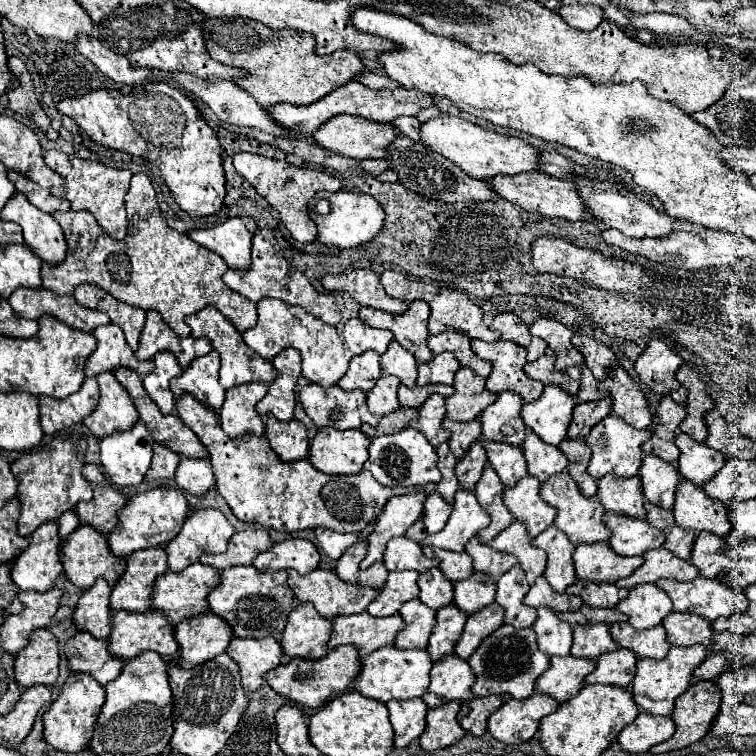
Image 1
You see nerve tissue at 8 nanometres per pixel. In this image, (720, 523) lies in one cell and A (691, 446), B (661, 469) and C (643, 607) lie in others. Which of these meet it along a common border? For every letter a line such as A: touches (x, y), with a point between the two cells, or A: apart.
A: touches (691, 481)
B: touches (675, 492)
C: apart

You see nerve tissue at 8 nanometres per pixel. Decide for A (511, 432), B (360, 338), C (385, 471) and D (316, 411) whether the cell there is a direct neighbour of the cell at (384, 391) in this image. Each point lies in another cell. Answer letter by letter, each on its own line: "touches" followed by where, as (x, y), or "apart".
A: apart
B: apart
C: apart
D: touches (369, 408)

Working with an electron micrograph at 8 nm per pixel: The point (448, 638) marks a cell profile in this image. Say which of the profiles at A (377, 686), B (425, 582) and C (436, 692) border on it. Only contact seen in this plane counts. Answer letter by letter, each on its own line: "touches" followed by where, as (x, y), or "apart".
A: touches (429, 654)
B: touches (443, 605)
C: touches (443, 656)

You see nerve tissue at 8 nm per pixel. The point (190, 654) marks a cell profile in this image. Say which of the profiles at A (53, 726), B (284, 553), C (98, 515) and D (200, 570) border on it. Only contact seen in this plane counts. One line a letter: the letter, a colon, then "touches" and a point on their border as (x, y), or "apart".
A: apart
B: apart
C: apart
D: touches (191, 616)

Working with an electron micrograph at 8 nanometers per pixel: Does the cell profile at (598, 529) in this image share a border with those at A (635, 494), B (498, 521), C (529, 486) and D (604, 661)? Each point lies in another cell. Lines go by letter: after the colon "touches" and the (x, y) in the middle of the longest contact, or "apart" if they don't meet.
A: touches (601, 502)
B: apart
C: touches (547, 502)
D: apart

